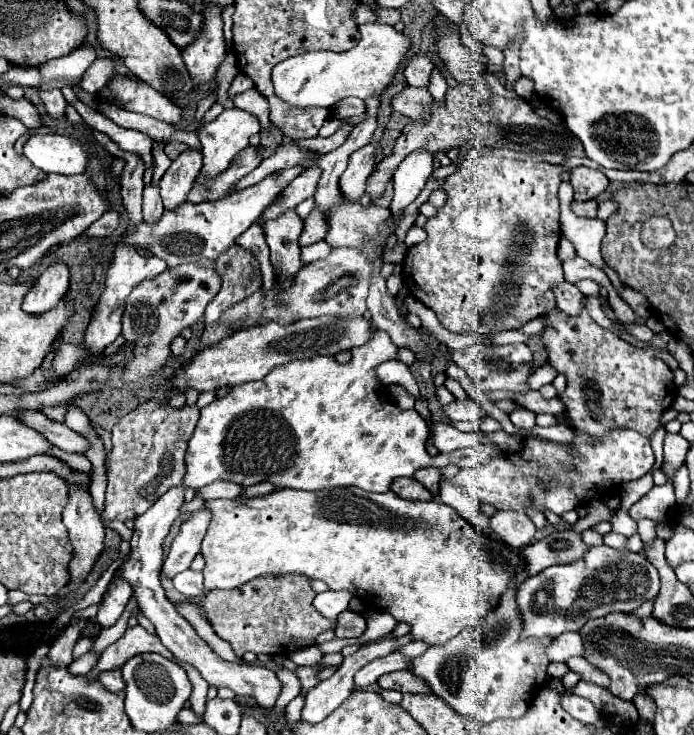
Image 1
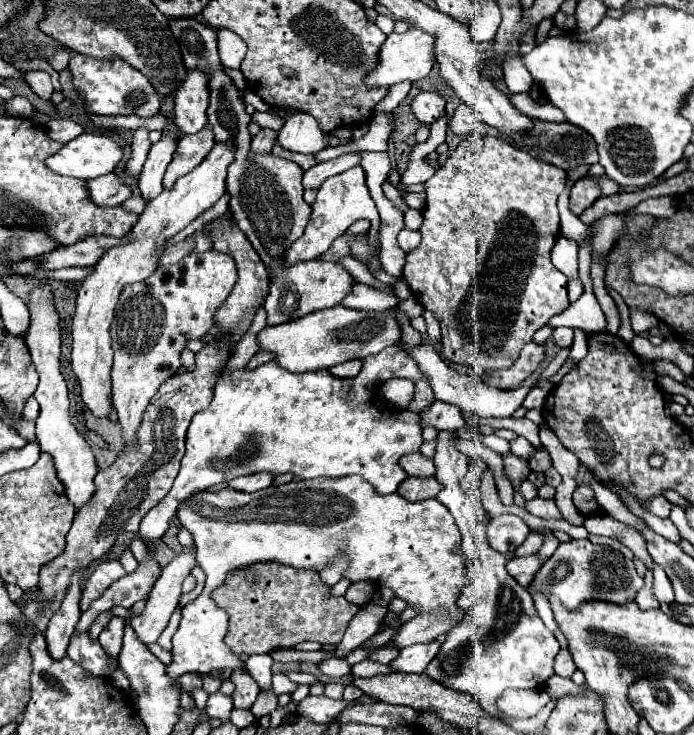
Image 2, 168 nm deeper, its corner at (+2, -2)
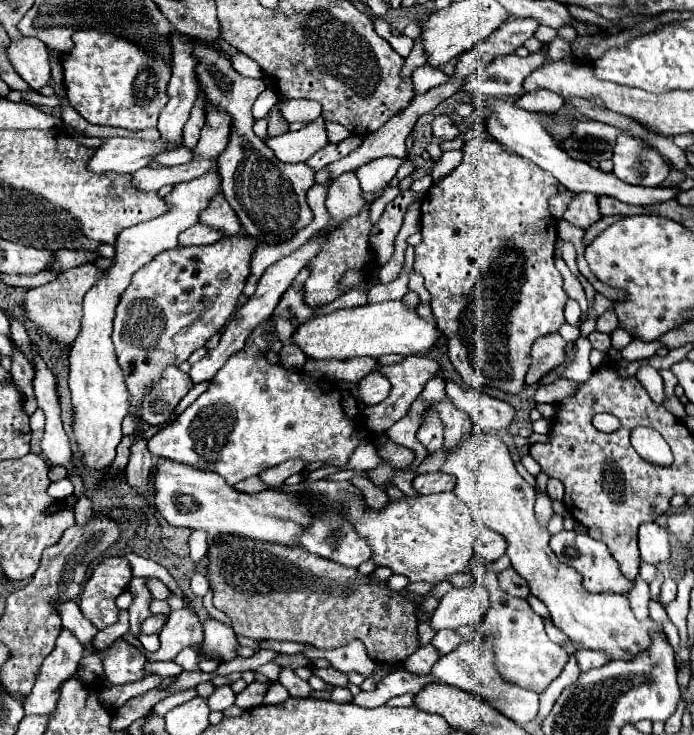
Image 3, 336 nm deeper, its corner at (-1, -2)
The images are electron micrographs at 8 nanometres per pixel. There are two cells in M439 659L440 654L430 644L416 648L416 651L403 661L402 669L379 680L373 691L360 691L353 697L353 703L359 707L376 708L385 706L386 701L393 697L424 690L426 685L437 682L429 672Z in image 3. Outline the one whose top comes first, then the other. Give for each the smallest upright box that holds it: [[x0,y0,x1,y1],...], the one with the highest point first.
[[403,645,440,675],[353,668,437,708]]

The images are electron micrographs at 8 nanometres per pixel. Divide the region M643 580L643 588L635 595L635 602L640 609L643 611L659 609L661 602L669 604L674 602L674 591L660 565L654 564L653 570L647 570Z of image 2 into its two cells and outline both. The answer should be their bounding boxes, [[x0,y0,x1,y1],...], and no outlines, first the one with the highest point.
[[652,564,674,604],[635,570,661,611]]

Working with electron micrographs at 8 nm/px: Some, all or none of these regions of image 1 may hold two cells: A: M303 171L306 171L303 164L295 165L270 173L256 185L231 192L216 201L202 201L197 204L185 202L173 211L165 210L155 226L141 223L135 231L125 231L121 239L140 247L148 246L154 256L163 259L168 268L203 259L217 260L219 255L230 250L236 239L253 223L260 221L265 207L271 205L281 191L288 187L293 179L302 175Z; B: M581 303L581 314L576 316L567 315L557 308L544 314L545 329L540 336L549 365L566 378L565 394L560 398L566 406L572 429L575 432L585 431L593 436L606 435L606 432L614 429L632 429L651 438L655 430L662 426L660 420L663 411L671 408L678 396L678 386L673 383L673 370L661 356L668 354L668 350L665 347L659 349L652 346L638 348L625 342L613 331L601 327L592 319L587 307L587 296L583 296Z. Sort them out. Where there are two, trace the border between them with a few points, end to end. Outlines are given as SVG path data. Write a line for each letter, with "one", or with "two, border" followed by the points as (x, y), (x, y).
A: one
B: one

